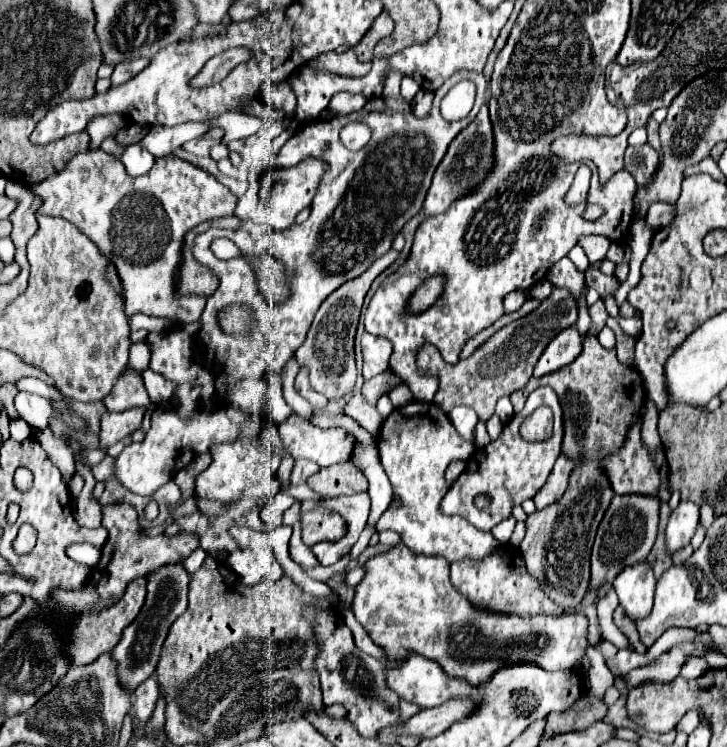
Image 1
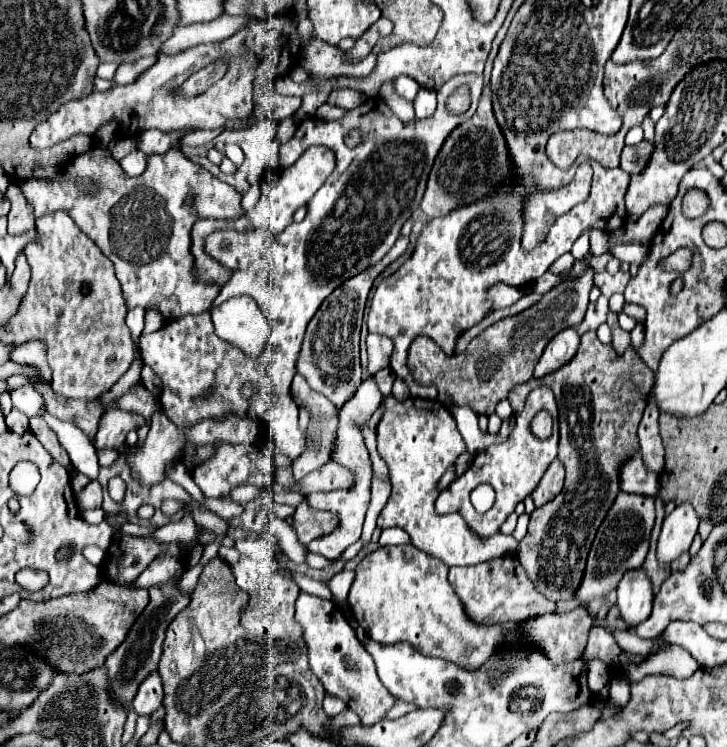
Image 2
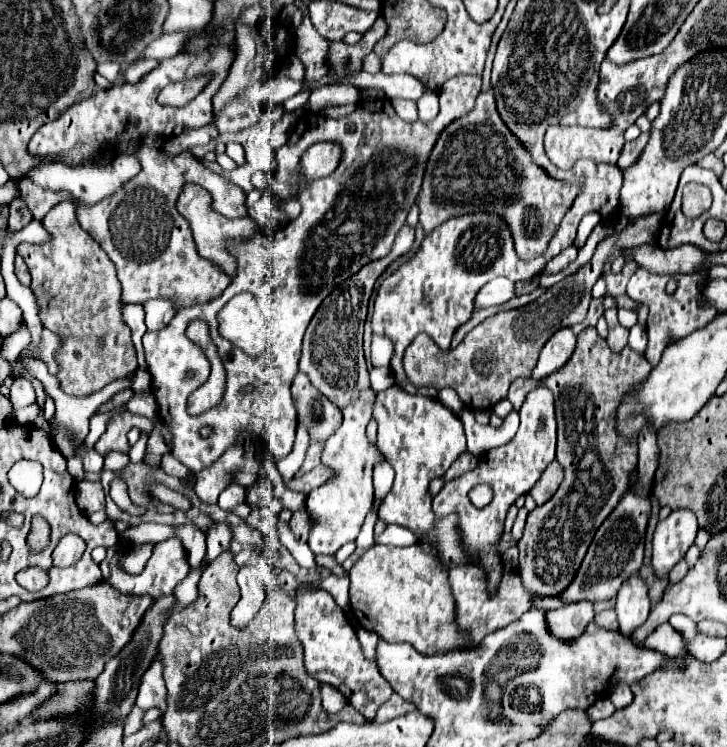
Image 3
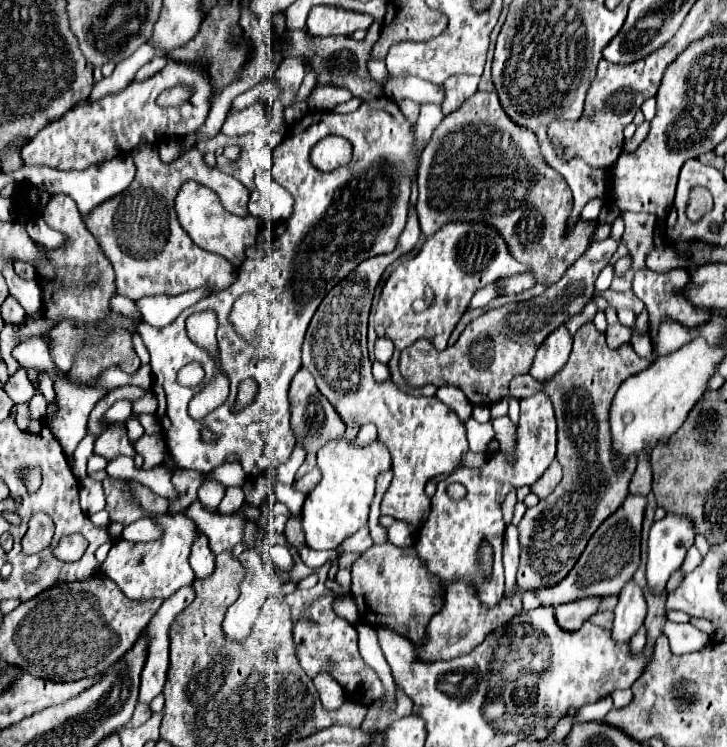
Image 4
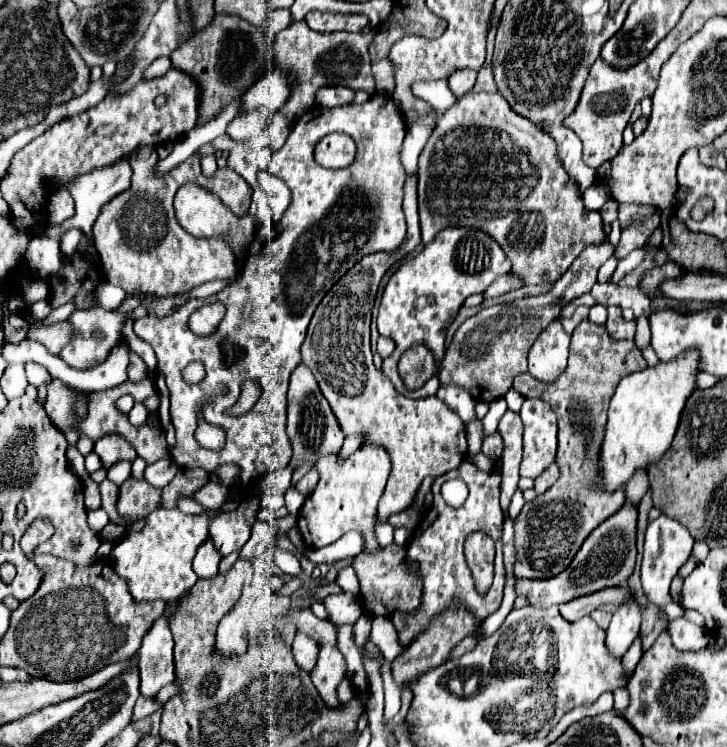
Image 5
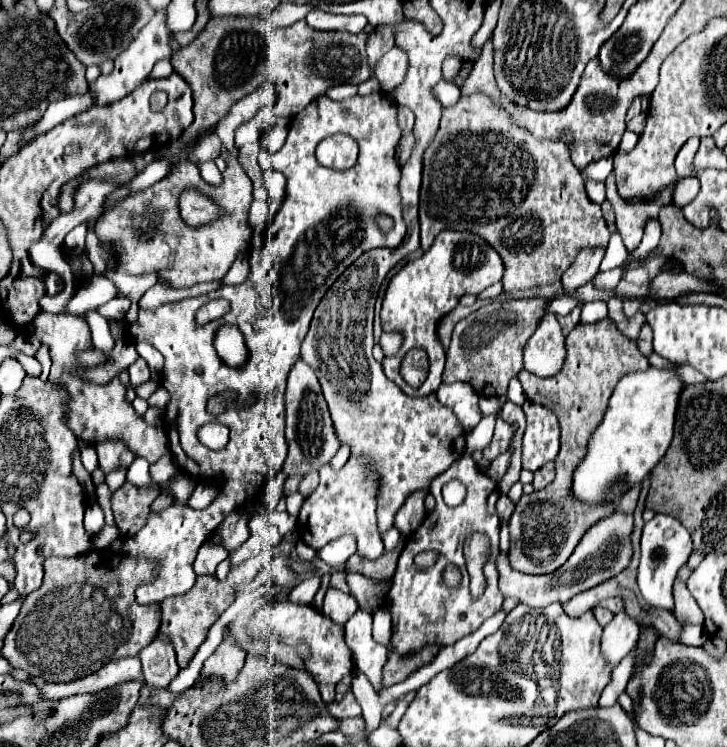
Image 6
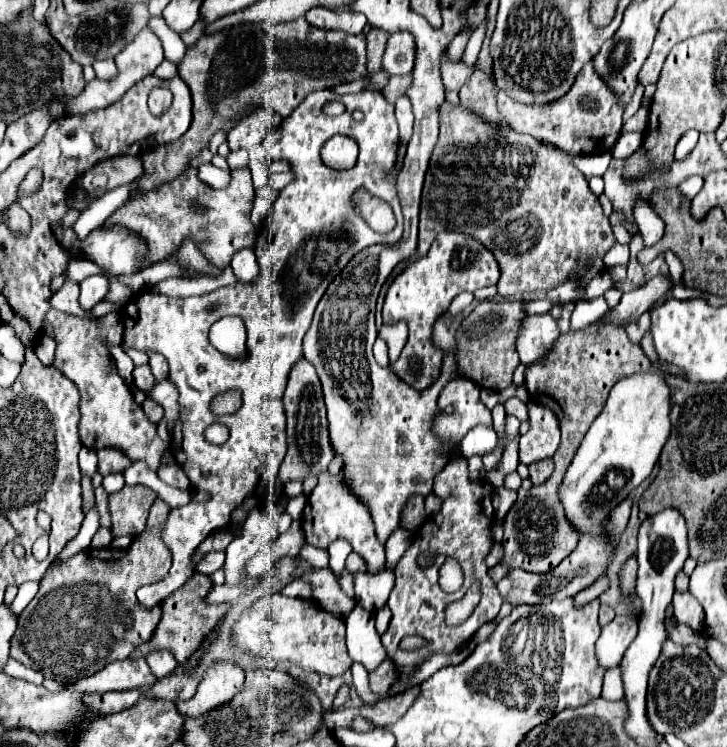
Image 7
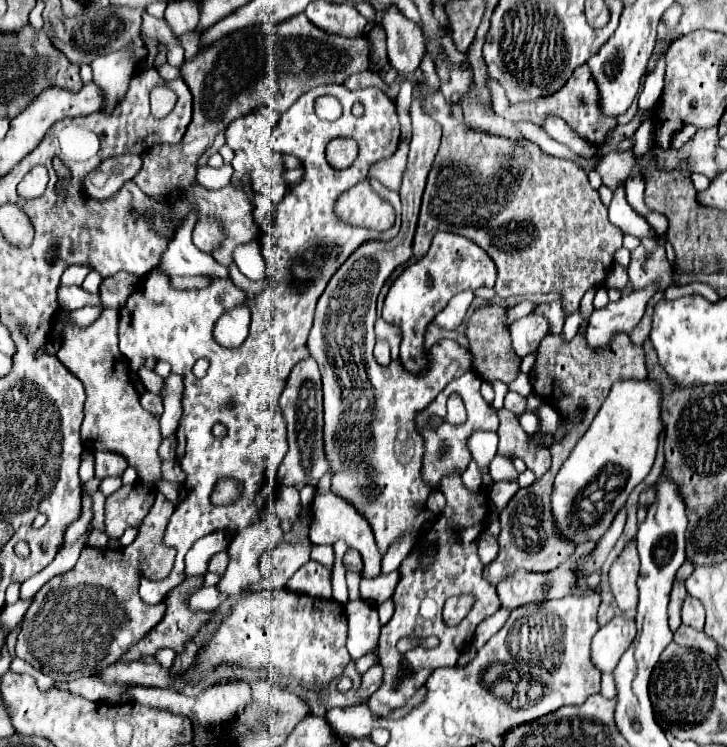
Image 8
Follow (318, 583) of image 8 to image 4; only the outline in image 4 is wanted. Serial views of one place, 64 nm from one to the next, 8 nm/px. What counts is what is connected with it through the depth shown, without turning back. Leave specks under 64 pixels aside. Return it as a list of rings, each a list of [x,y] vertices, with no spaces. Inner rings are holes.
[[[346,596],[344,600],[338,600],[338,598],[336,598],[336,612],[338,612],[344,620],[348,620],[348,622],[352,622],[352,624],[358,624],[356,604],[352,602],[352,596]]]

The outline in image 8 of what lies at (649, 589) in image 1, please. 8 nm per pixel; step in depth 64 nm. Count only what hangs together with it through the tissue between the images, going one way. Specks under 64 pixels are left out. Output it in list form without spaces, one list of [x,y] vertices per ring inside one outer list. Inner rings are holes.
[[[616,616],[596,632],[592,640],[592,662],[600,672],[612,672],[636,636],[636,624],[630,618]]]

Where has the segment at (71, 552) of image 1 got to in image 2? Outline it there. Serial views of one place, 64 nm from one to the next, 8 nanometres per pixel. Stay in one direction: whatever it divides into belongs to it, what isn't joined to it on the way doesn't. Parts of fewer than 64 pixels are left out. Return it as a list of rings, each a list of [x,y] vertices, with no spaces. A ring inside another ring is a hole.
[[[86,546],[86,548],[82,548],[80,550],[82,552],[82,556],[88,560],[88,562],[92,562],[92,564],[96,564],[96,566],[100,566],[100,562],[104,560],[104,550],[100,550],[100,548],[96,548],[96,546]]]

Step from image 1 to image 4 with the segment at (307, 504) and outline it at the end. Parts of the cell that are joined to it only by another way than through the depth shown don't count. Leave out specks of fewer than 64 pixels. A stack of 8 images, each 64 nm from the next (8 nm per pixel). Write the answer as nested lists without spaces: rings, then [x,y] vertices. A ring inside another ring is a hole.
[[[300,514],[298,516],[290,516],[284,534],[286,534],[290,546],[294,546],[294,548],[304,546],[304,530],[302,530],[302,516]]]

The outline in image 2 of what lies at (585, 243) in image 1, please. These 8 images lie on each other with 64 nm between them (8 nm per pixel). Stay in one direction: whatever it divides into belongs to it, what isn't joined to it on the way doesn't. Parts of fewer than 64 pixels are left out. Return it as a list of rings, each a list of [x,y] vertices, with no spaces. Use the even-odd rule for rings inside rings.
[[[600,230],[590,232],[590,254],[592,256],[602,256],[608,252],[608,234]]]

